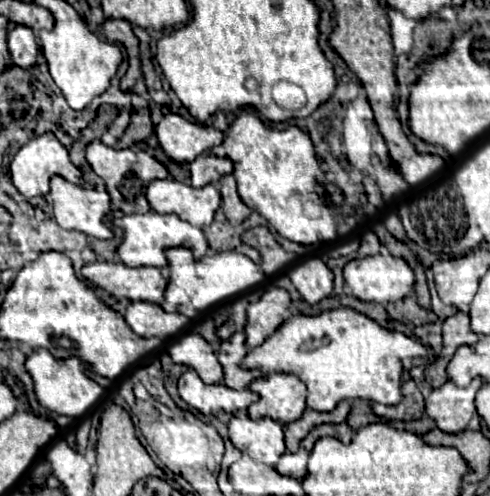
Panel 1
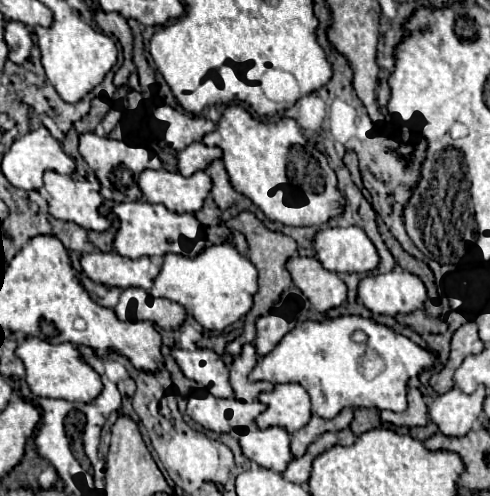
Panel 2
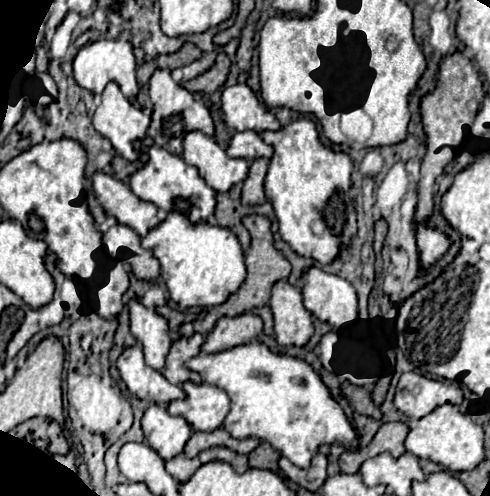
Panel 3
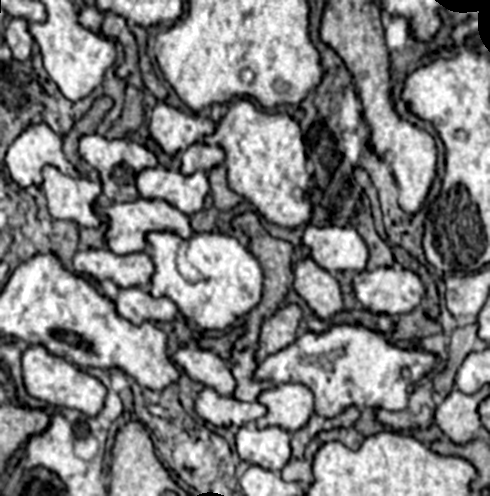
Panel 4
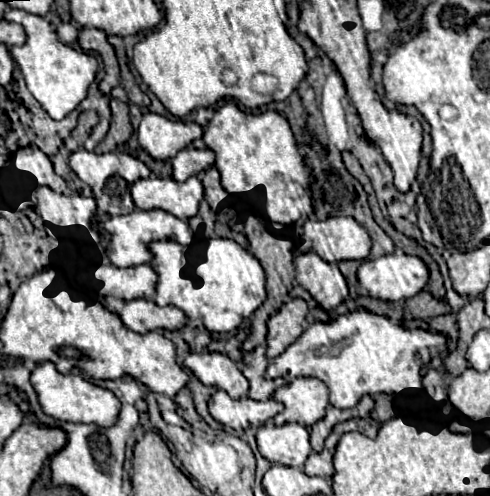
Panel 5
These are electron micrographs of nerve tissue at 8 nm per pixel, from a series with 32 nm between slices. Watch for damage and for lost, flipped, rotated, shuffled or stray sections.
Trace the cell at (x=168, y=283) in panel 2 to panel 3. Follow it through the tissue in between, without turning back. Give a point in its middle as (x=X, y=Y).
(x=203, y=265)

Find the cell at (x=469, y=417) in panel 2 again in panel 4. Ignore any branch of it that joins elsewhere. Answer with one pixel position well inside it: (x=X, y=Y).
(x=458, y=416)

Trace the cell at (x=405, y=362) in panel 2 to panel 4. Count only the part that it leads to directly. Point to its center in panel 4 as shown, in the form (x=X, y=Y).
(x=363, y=369)

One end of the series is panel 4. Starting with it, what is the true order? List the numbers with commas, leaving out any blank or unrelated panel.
4, 5, 1, 3, 2

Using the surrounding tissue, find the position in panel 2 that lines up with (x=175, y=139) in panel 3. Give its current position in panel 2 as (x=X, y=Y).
(x=130, y=188)

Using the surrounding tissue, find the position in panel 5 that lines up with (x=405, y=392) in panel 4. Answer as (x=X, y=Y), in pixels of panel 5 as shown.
(x=419, y=375)

